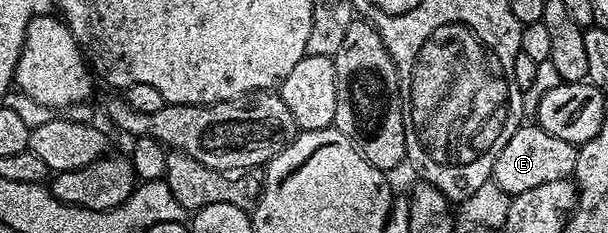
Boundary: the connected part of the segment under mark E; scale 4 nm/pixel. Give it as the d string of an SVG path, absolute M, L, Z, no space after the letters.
M537 124L528 125L519 126L514 136L506 140L506 148L498 152L498 160L492 169L491 181L510 196L530 192L530 188L538 188L538 184L550 184L550 180L571 179L576 173L577 147L550 135Z

